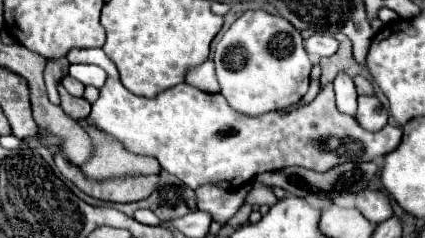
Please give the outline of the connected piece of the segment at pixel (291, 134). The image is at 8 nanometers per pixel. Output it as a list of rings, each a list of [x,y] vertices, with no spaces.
[[[71,49],[67,53],[67,61],[69,63],[93,63],[93,65],[103,67],[109,73],[109,79],[107,79],[105,87],[101,89],[99,99],[93,103],[91,115],[85,119],[85,123],[115,137],[117,141],[123,143],[123,147],[127,151],[131,151],[135,155],[155,157],[159,161],[161,169],[179,177],[191,189],[197,189],[205,183],[213,183],[213,185],[225,183],[223,187],[227,187],[227,189],[241,187],[241,185],[251,183],[259,173],[277,171],[277,169],[291,167],[291,165],[307,167],[313,171],[327,171],[327,169],[331,169],[339,163],[347,163],[347,161],[353,161],[353,163],[373,161],[375,157],[387,155],[391,149],[395,149],[401,143],[401,135],[403,135],[401,127],[391,127],[391,125],[385,125],[377,133],[365,131],[351,115],[343,115],[341,111],[337,111],[333,83],[327,83],[319,91],[319,95],[307,105],[295,107],[287,113],[279,113],[279,111],[265,113],[265,115],[259,115],[253,119],[249,115],[243,115],[243,113],[231,109],[227,99],[223,99],[221,93],[205,93],[187,83],[179,83],[179,85],[159,93],[153,99],[133,95],[119,81],[117,67],[113,65],[113,61],[109,61],[109,57],[103,53],[103,49]]]

